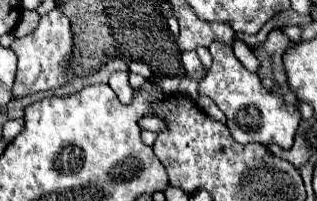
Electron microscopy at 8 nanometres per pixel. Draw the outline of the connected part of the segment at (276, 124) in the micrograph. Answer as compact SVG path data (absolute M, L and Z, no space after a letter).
M213 42L209 46L209 52L213 56L213 64L207 76L199 82L199 94L209 96L227 116L227 128L231 136L241 144L277 144L279 148L289 150L293 146L293 136L301 122L301 112L295 106L287 106L281 98L275 98L275 94L267 94L267 90L259 86L259 76L255 72L249 72L235 58L229 44Z

